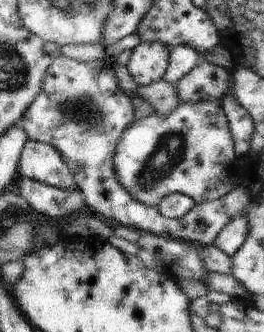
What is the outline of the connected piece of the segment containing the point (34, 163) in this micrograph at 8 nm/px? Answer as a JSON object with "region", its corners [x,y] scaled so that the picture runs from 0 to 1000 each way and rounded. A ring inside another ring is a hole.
{"region":[[[106,422],[83,449],[64,506],[68,533],[110,533],[227,569],[292,569],[273,515],[197,437]]]}

